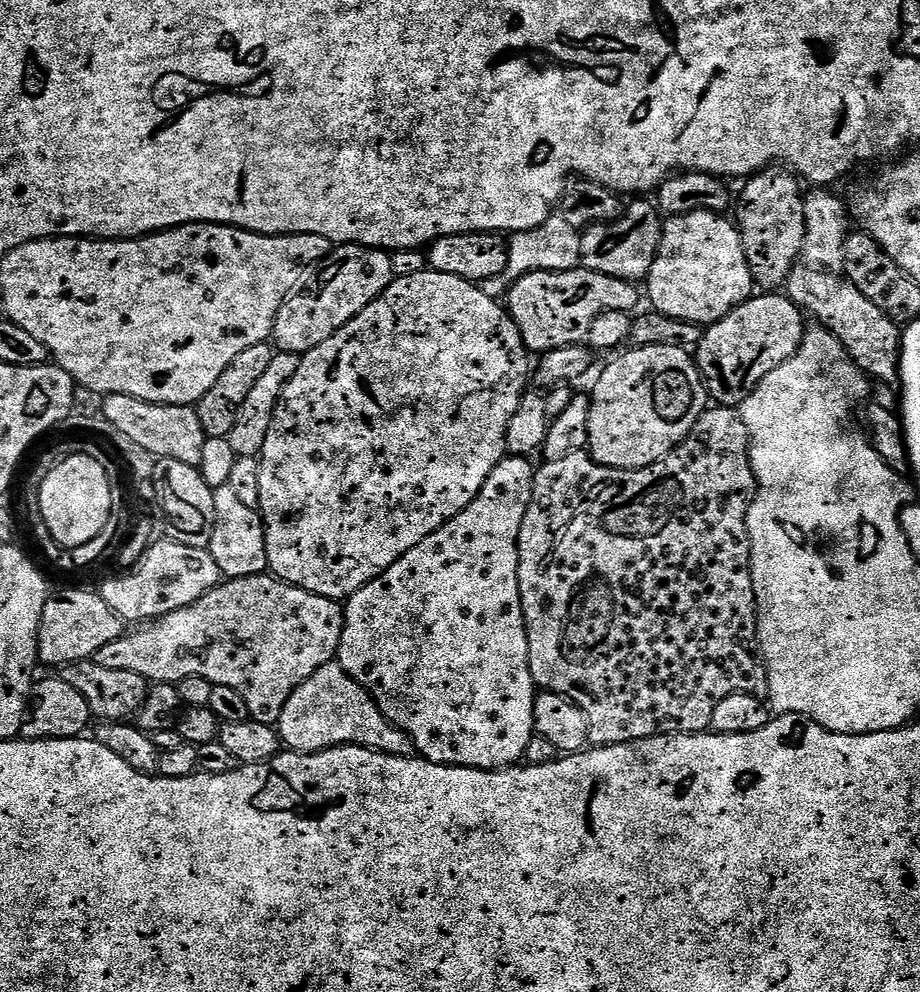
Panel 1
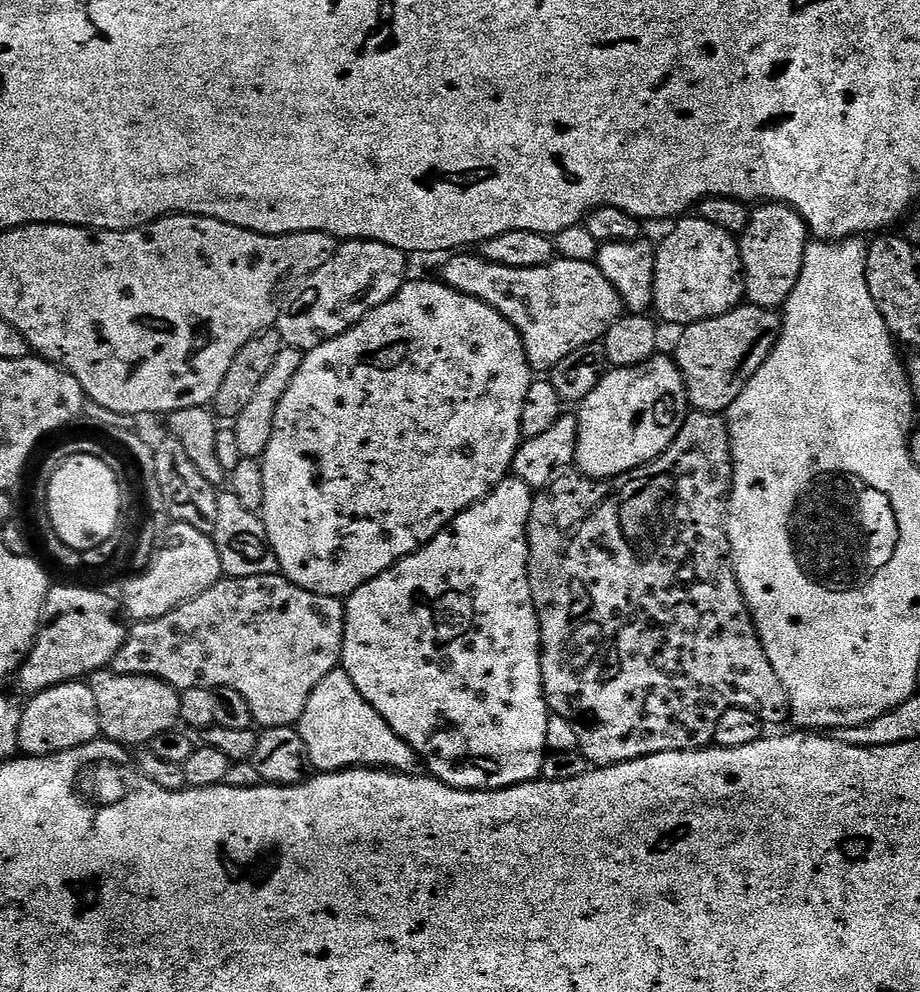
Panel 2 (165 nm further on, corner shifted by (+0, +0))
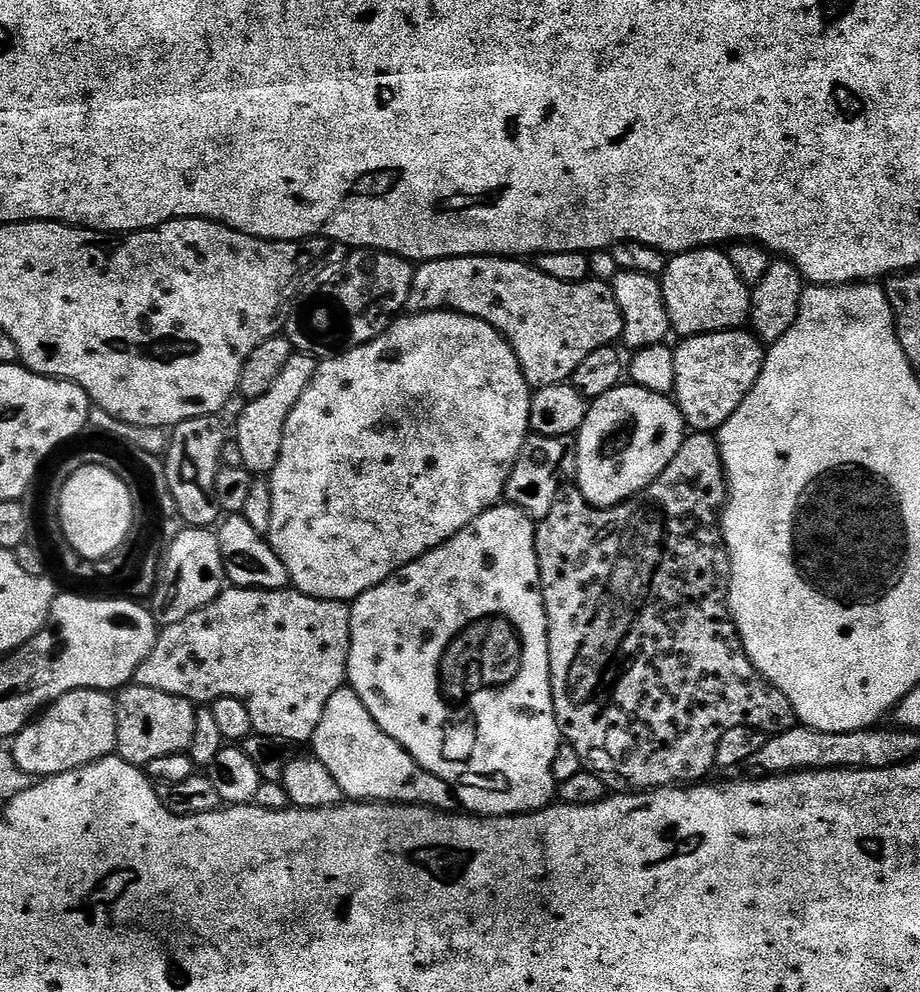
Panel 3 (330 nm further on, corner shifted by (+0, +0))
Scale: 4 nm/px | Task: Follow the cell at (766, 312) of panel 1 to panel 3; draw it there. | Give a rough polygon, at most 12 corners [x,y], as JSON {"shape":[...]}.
{"shape":[[751,331],[674,348],[674,399],[715,433],[750,394],[766,355]]}

